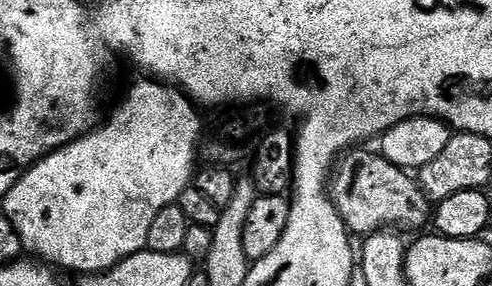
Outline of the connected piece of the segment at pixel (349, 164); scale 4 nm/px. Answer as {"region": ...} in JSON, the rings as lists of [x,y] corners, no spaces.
{"region":[[[369,148],[350,149],[336,163],[331,174],[331,197],[350,235],[368,236],[386,228],[405,231],[417,230],[420,226],[428,227],[431,222],[431,203],[421,191],[420,181],[412,173],[400,170],[382,158],[380,153],[373,151],[372,154],[365,149]]]}

